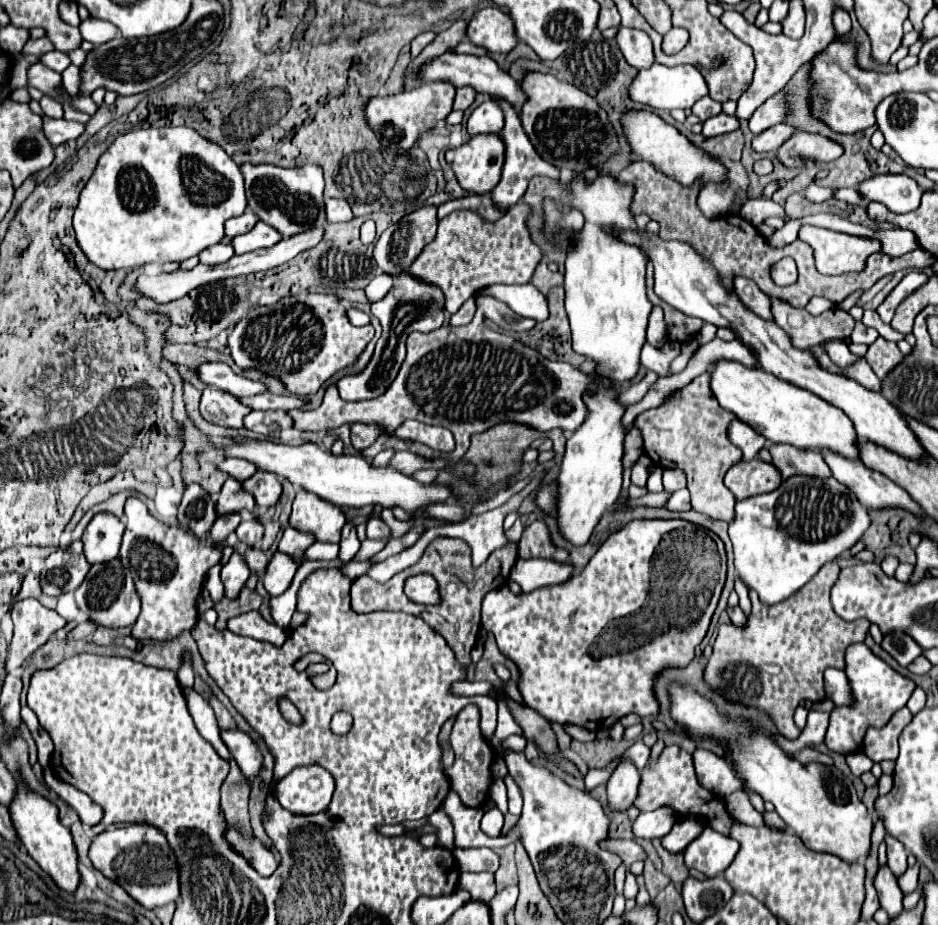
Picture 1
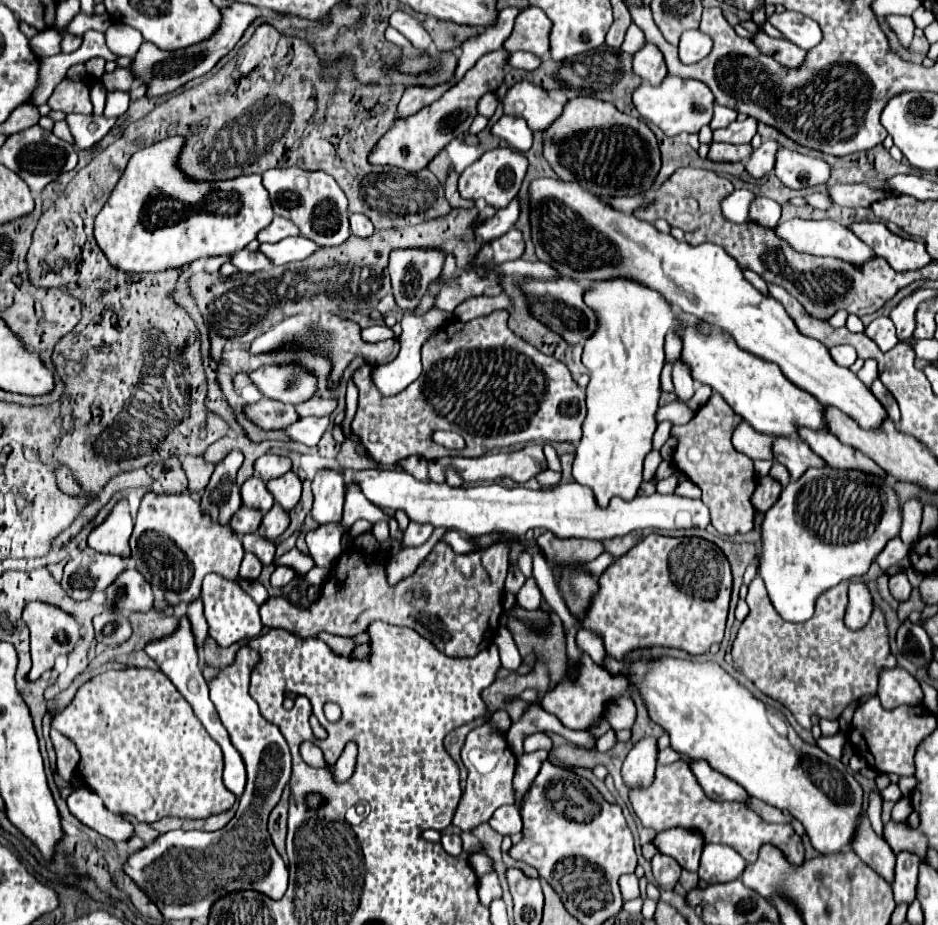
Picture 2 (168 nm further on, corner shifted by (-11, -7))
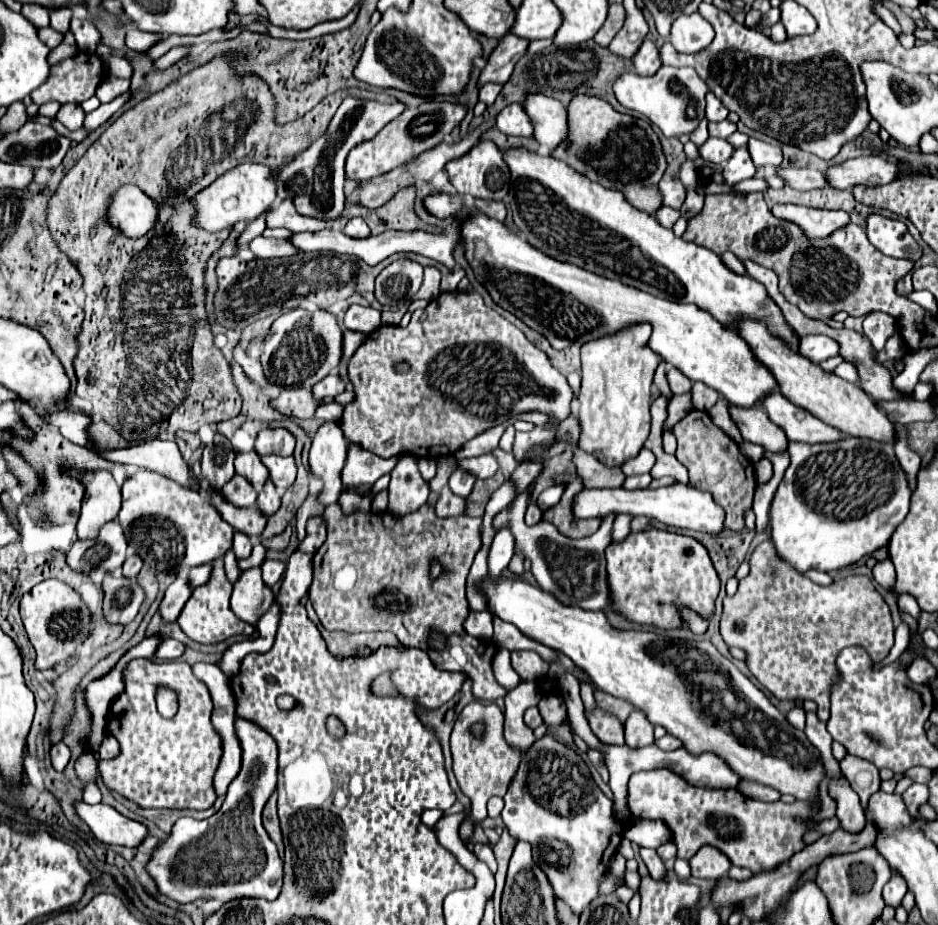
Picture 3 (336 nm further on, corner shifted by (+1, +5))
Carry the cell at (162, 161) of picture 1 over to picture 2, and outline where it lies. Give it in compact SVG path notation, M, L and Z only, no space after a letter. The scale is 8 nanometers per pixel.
M169 137L135 153L111 199L97 215L95 239L115 267L137 273L165 271L169 267L189 265L201 257L231 255L257 239L257 233L273 221L271 197L261 183L261 175L241 175L223 183L195 183L177 169L177 155L183 141L183 137Z

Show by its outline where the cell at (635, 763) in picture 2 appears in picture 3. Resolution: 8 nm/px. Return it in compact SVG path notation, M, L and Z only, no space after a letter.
M633 711L625 721L625 745L631 749L639 749L651 745L653 741L653 725L641 711Z

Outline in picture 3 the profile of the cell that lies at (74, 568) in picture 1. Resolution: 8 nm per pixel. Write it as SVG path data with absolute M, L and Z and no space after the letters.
M111 521L101 529L97 539L73 543L67 553L67 565L77 573L91 573L93 569L115 573L125 561L125 551L123 529L117 521Z

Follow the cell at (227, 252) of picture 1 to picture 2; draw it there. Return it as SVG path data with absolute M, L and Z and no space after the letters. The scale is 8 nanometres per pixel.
M241 249L239 253L233 255L233 265L237 265L241 271L245 273L257 273L257 271L265 271L269 269L273 263L269 257L265 257L259 251L249 251L249 249Z

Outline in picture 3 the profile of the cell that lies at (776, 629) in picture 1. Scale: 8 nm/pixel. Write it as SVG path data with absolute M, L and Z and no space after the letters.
M763 541L755 547L749 559L749 575L739 581L739 589L733 597L723 601L721 637L729 647L745 649L747 667L757 681L767 687L781 701L812 700L817 704L817 716L827 722L830 717L830 690L839 680L835 671L835 659L845 647L863 647L873 661L887 657L893 647L893 621L891 611L873 581L865 575L849 575L837 579L829 587L821 587L805 575L793 571L781 563L775 555L771 541Z

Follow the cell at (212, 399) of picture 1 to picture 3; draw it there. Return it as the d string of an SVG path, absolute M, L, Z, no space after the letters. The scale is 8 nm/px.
M289 389L273 397L271 407L291 419L309 419L313 417L317 403L313 401L309 389Z

